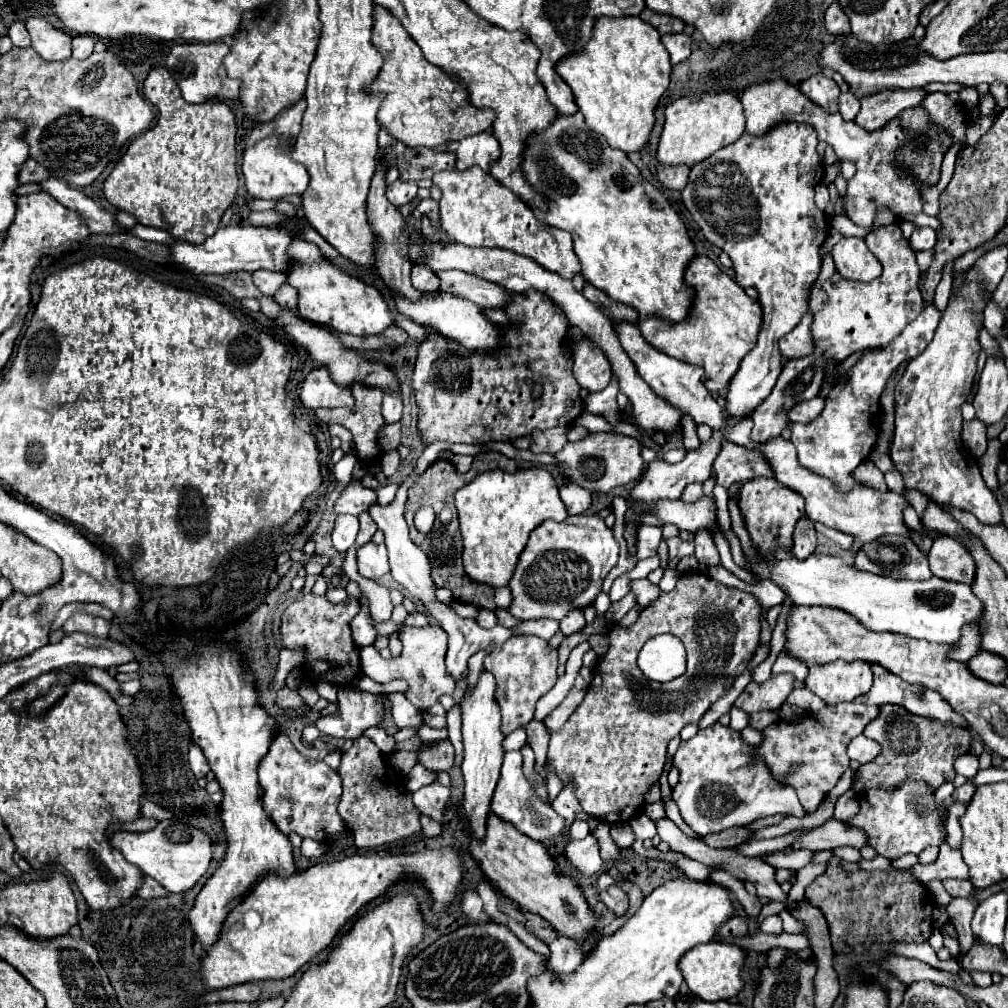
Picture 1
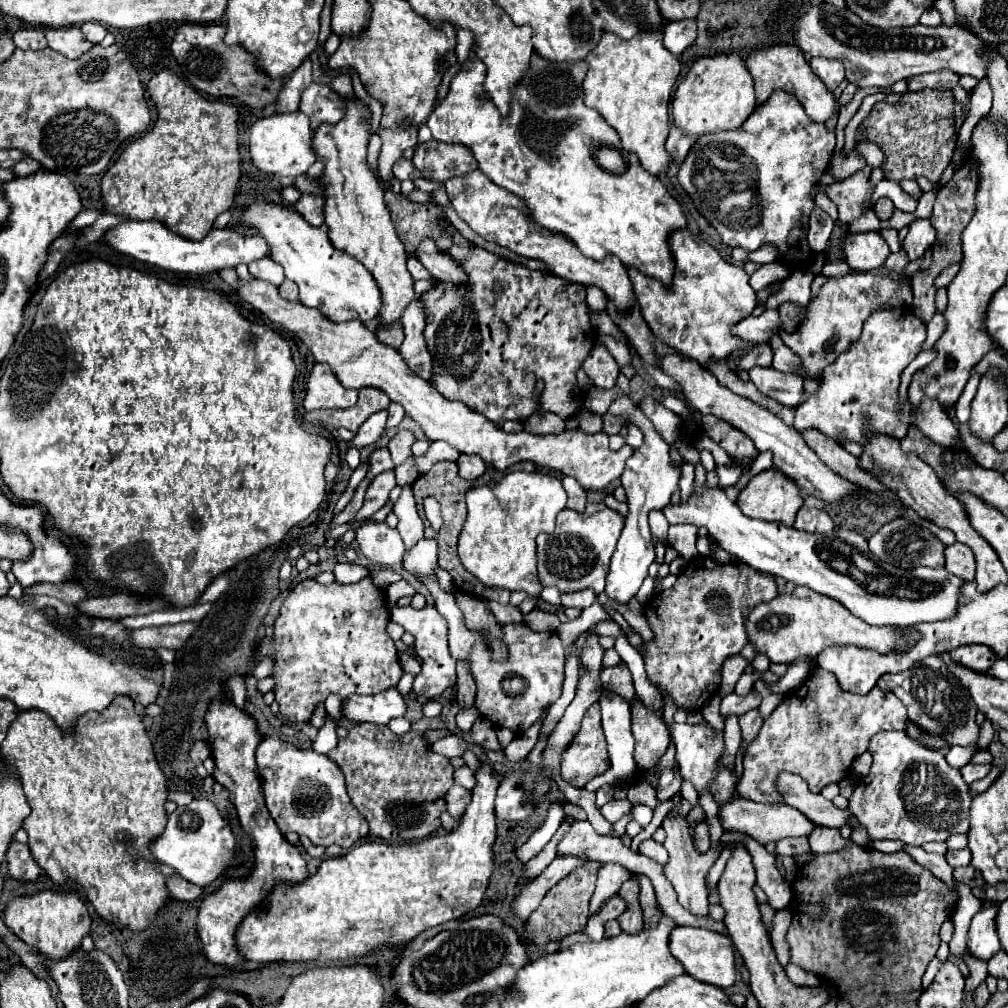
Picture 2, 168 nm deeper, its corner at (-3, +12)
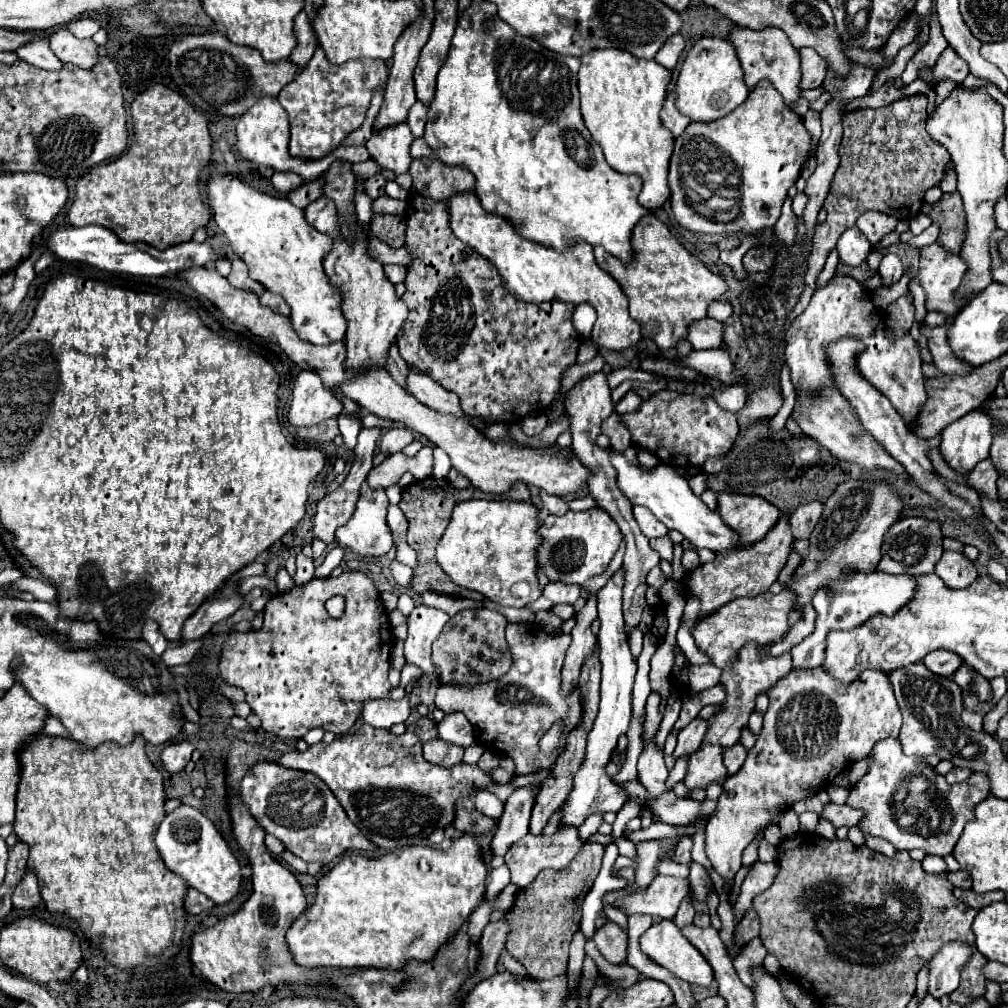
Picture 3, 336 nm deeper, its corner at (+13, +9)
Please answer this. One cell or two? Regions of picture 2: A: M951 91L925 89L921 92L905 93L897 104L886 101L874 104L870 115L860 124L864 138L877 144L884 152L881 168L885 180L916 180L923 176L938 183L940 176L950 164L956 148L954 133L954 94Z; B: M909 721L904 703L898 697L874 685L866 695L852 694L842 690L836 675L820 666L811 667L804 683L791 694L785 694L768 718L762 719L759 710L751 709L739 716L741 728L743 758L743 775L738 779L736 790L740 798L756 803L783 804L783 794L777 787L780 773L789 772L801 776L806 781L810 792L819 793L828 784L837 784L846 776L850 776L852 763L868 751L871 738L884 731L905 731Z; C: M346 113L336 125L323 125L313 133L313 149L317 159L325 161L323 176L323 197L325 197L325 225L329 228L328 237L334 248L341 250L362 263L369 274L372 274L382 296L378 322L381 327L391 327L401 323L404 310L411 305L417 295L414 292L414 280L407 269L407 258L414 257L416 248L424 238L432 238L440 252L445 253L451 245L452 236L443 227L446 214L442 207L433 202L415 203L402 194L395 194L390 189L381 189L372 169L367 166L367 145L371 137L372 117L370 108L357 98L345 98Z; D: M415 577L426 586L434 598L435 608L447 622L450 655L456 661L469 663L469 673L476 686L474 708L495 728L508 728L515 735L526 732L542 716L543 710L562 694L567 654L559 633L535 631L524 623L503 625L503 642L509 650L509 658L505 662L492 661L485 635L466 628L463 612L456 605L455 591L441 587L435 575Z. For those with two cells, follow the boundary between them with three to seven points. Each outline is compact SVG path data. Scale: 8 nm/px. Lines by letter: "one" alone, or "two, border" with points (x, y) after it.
A: one
B: two, border (764, 719), (757, 736), (747, 747), (745, 753)
C: two, border (385, 189), (383, 196), (384, 205), (388, 210), (395, 233), (409, 256)
D: one

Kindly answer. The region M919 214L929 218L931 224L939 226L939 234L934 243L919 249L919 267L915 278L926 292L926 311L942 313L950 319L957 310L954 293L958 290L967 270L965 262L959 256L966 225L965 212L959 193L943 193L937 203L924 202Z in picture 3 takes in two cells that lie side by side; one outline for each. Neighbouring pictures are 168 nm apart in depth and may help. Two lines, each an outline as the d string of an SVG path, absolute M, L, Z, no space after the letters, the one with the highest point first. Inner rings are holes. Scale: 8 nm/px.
M943 193L937 203L924 202L919 214L929 218L931 224L939 226L939 234L935 243L941 245L949 253L959 254L966 225L959 193Z
M934 242L919 249L919 267L915 278L926 292L926 311L942 313L948 319L956 314L957 301L954 300L954 293L958 290L966 270L967 266L959 254L949 253L938 243Z

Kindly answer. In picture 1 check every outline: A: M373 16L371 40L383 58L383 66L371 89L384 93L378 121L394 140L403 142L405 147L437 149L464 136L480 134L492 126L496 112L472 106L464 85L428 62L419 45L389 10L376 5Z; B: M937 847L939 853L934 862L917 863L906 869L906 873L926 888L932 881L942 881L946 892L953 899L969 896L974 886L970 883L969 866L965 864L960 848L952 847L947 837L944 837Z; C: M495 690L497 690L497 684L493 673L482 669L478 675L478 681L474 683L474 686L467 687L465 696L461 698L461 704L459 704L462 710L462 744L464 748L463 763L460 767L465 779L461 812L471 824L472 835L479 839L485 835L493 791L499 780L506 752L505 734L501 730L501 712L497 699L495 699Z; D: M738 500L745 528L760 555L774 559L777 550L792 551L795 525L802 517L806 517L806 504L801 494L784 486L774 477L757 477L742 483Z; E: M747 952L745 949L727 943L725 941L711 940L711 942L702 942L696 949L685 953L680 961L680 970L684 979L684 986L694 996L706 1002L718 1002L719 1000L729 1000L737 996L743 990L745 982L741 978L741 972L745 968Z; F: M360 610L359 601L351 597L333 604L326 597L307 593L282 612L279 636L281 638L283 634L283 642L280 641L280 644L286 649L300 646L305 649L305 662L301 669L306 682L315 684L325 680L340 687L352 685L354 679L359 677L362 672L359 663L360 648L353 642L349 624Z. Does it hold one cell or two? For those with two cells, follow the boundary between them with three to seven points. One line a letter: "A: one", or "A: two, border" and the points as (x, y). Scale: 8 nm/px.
A: one
B: two, border (942, 881), (945, 878), (958, 878), (969, 881)
C: one
D: one
E: one
F: one

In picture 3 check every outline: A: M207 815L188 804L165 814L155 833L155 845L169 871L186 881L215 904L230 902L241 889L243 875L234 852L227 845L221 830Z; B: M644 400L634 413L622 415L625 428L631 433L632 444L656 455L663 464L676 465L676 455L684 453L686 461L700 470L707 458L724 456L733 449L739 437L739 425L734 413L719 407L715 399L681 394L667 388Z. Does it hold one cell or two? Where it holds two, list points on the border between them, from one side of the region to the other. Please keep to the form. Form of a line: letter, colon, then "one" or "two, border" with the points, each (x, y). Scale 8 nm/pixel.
A: one
B: one

